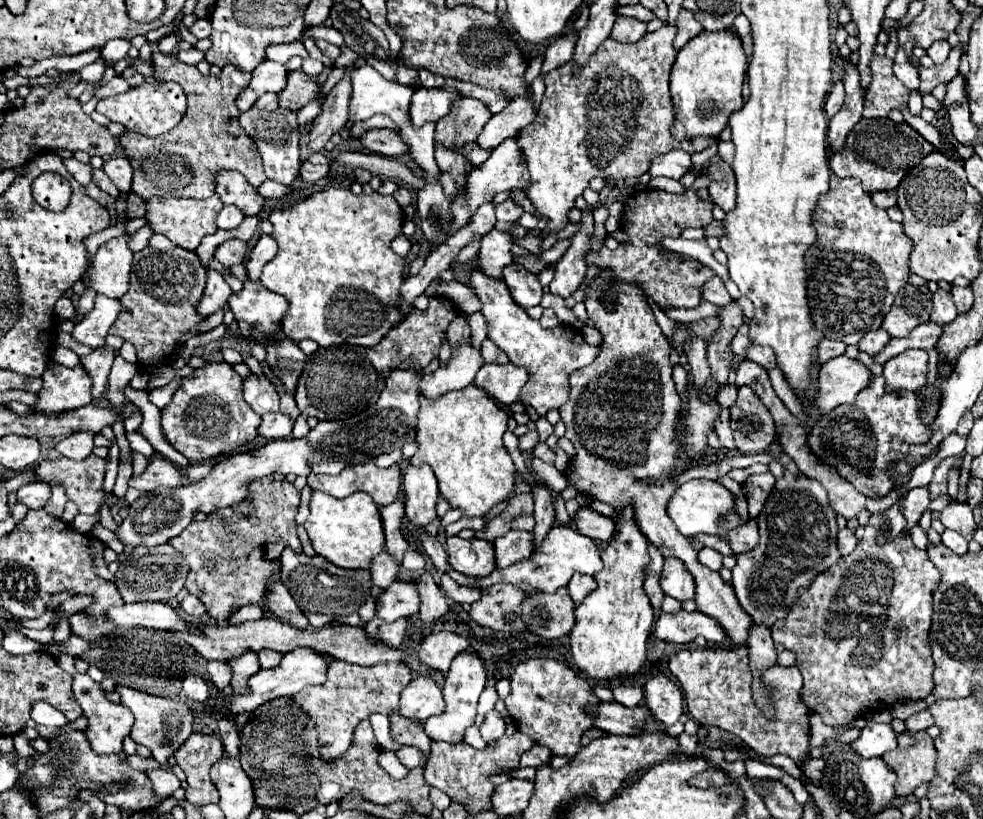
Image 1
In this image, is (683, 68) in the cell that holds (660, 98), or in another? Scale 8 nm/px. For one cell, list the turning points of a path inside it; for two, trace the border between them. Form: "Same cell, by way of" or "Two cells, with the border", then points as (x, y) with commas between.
Two cells, with the border (677, 51), (676, 61), (672, 66), (669, 79), (669, 89), (674, 111), (674, 123), (671, 127), (671, 133), (676, 140), (684, 142)

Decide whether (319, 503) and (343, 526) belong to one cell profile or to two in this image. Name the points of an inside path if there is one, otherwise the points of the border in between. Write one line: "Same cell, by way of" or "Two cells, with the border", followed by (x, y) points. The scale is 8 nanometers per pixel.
Same cell, by way of (328, 518)

